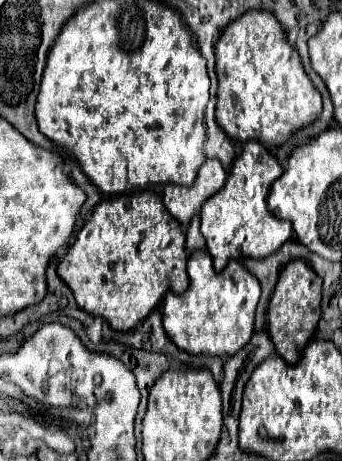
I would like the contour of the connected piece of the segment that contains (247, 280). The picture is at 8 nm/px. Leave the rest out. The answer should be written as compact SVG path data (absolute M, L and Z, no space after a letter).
M197 250L189 256L187 272L191 280L189 288L183 294L167 292L163 300L163 326L167 336L189 354L233 356L253 334L255 308L261 294L257 278L237 260L231 260L225 270L217 272L205 250Z

